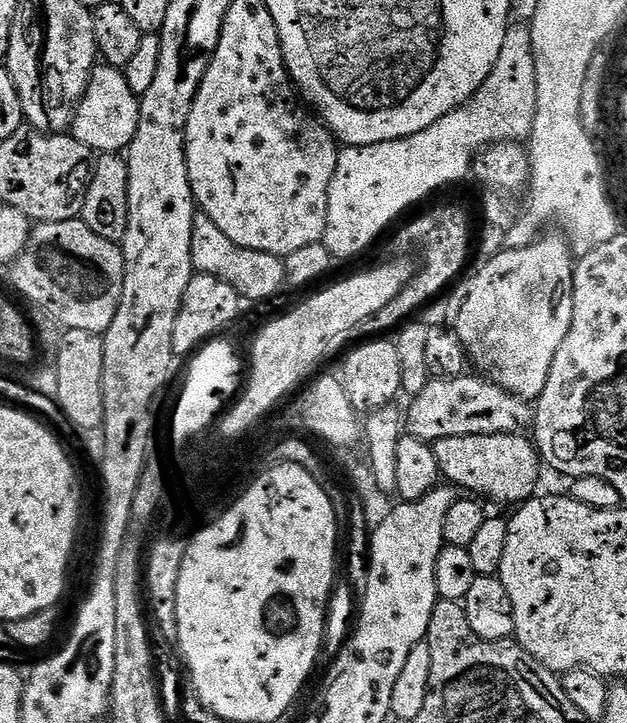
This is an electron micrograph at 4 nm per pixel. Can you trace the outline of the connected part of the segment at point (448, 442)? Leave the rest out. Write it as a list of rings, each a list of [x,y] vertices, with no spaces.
[[[523,435],[448,437],[433,443],[432,449],[440,475],[449,485],[465,488],[466,493],[476,498],[485,496],[500,504],[519,506],[533,499],[535,492],[532,491],[540,480],[542,469],[533,441],[524,439]]]

